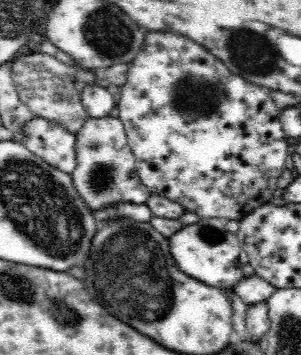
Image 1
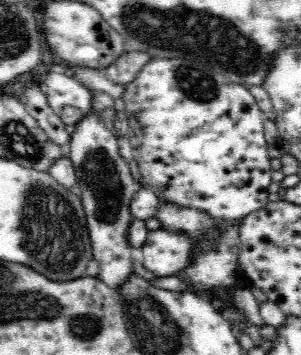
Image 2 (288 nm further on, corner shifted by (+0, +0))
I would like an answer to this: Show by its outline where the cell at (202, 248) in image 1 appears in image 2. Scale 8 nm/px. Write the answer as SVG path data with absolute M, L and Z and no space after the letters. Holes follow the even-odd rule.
M154 230L148 234L142 246L144 268L156 276L176 276L188 266L188 256L194 248L194 240L178 236L166 230Z

